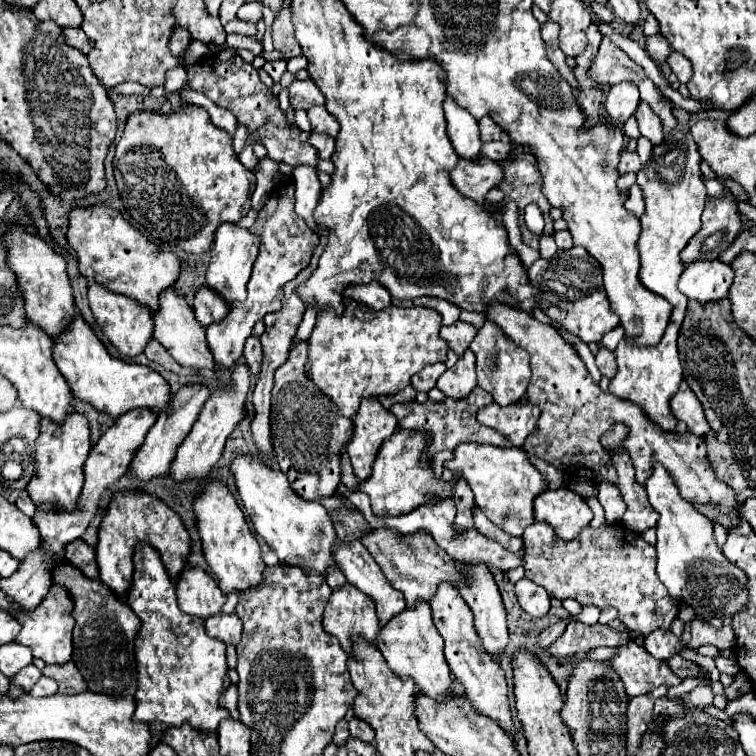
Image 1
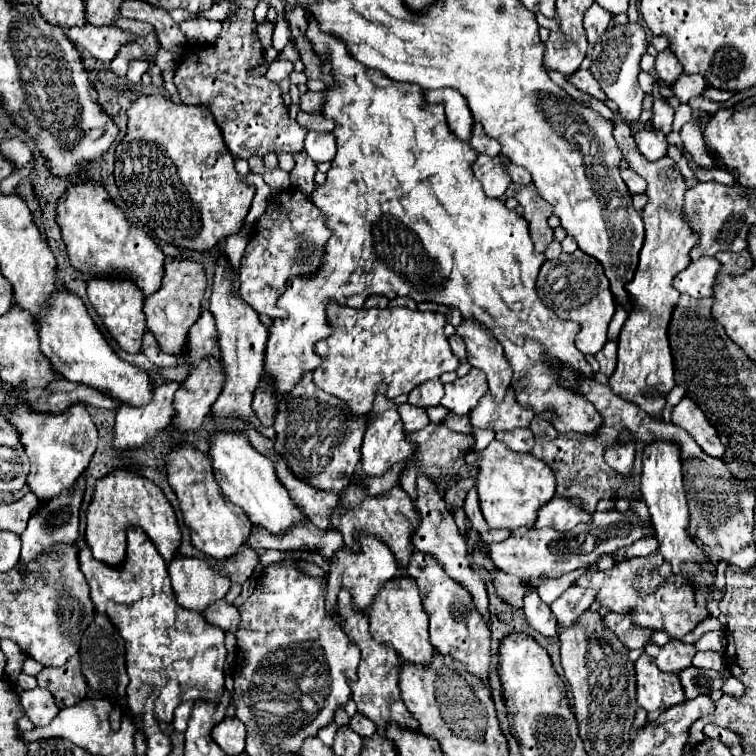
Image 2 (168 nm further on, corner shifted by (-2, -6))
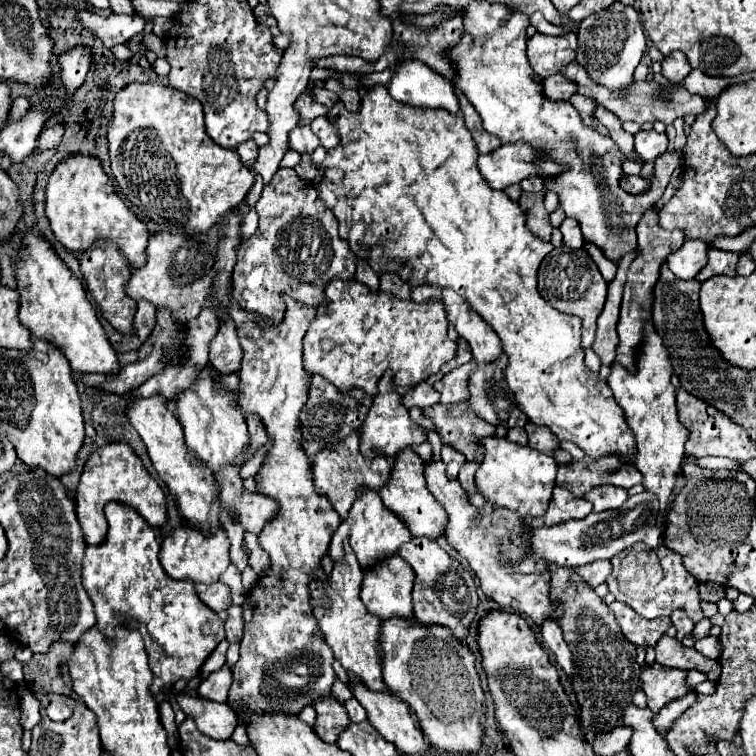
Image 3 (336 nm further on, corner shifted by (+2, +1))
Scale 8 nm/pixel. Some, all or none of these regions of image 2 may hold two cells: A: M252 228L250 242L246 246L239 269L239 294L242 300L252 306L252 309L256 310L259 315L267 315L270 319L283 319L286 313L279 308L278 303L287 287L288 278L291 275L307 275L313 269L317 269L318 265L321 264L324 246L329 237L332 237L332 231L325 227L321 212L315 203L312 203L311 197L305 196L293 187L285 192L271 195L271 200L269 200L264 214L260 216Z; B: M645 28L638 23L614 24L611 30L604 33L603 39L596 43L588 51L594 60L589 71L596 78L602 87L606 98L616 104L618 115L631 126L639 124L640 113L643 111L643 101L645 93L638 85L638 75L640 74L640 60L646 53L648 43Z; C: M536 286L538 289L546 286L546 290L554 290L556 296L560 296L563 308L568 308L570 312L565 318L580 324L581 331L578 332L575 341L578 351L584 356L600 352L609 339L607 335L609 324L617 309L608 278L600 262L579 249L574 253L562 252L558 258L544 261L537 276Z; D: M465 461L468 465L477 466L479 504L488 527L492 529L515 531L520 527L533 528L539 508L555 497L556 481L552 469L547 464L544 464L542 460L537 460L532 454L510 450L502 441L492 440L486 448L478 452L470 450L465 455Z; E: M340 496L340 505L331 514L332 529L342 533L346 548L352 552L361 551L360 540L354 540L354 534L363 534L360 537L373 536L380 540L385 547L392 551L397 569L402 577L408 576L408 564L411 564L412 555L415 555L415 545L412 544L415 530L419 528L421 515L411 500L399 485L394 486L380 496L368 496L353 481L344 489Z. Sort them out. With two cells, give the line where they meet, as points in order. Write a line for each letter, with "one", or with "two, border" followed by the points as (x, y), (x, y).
A: one
B: one
C: one
D: one
E: one

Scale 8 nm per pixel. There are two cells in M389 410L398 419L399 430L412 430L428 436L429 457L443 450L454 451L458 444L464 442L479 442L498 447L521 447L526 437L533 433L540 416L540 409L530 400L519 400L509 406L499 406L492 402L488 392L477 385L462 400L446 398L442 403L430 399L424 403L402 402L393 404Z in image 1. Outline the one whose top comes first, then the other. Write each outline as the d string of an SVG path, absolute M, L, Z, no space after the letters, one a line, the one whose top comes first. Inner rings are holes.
M476 385L474 390L462 400L446 398L442 403L437 403L430 399L424 403L416 401L402 402L393 404L389 410L398 419L399 430L412 430L425 433L428 436L427 453L429 457L432 457L435 453L443 450L454 451L458 444L464 442L479 442L479 444L509 447L509 441L507 441L506 437L502 437L502 434L499 434L496 430L482 426L476 419L478 410L491 402L490 394Z
M519 400L509 406L491 402L481 407L476 419L482 426L496 430L506 437L510 446L521 447L537 426L540 409L530 400Z

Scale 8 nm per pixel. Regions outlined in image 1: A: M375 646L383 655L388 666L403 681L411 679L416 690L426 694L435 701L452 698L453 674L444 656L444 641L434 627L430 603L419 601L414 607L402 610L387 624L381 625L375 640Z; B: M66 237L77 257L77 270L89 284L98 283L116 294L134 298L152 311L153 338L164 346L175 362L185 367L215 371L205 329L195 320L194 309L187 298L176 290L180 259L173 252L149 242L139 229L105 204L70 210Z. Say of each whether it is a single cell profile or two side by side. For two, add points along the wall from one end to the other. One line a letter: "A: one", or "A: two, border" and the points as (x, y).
A: one
B: two, border (174, 287), (165, 288), (160, 293), (158, 308), (155, 313)

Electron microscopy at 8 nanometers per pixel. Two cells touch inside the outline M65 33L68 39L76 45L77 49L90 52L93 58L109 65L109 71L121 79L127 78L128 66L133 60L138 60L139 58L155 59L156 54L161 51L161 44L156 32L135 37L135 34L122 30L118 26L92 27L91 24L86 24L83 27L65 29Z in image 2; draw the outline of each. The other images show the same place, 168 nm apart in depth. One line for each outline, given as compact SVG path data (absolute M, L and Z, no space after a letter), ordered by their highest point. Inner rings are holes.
M86 24L83 27L65 29L65 33L77 49L90 52L93 58L107 65L116 55L120 45L135 39L135 34L118 26L92 27L91 24Z
M156 32L135 37L134 41L127 41L126 44L120 45L116 55L113 56L113 59L108 64L109 71L116 75L117 78L126 79L128 66L133 60L138 60L139 58L155 59L159 51L161 51L161 44Z

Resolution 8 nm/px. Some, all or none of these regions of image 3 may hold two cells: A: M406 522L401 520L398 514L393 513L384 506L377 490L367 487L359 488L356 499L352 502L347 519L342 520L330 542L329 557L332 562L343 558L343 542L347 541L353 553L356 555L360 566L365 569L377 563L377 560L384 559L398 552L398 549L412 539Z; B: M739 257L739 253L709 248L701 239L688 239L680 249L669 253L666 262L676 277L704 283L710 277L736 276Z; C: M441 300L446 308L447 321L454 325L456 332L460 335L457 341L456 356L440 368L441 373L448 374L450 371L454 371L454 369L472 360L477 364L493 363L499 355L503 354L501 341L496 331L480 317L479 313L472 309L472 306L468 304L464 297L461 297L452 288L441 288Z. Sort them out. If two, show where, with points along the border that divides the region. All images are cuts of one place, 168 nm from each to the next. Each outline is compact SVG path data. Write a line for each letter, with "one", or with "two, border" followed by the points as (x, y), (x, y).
A: one
B: two, border (709, 248), (706, 253), (706, 262), (695, 275), (695, 278)
C: two, border (459, 338), (462, 337), (468, 343), (473, 359)

